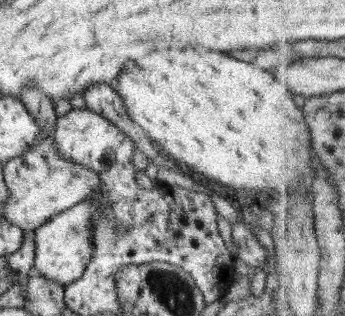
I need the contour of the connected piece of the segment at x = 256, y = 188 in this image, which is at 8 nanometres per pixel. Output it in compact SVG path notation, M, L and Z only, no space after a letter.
M178 47L176 49L159 49L156 53L148 53L145 57L136 61L127 61L118 79L118 93L121 95L123 107L127 114L142 127L146 136L156 143L162 145L164 151L168 153L168 157L173 159L178 165L189 170L194 176L202 177L206 182L217 181L238 189L238 191L252 191L252 195L264 198L273 191L295 191L295 189L305 189L310 187L313 189L312 180L317 177L317 167L315 166L315 135L313 127L307 118L307 111L303 106L303 100L296 95L292 89L291 83L282 86L276 83L274 76L270 70L266 70L254 63L240 61L229 53L212 51L210 49L198 49L196 47Z

